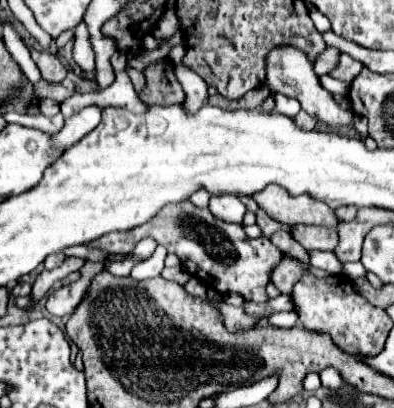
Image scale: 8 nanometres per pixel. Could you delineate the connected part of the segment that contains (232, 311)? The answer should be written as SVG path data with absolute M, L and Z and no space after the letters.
M225 302L219 304L219 310L223 314L223 320L225 320L225 326L233 332L233 330L241 330L241 328L251 328L255 324L259 324L259 318L251 318L243 312L243 308L239 306L229 306Z

